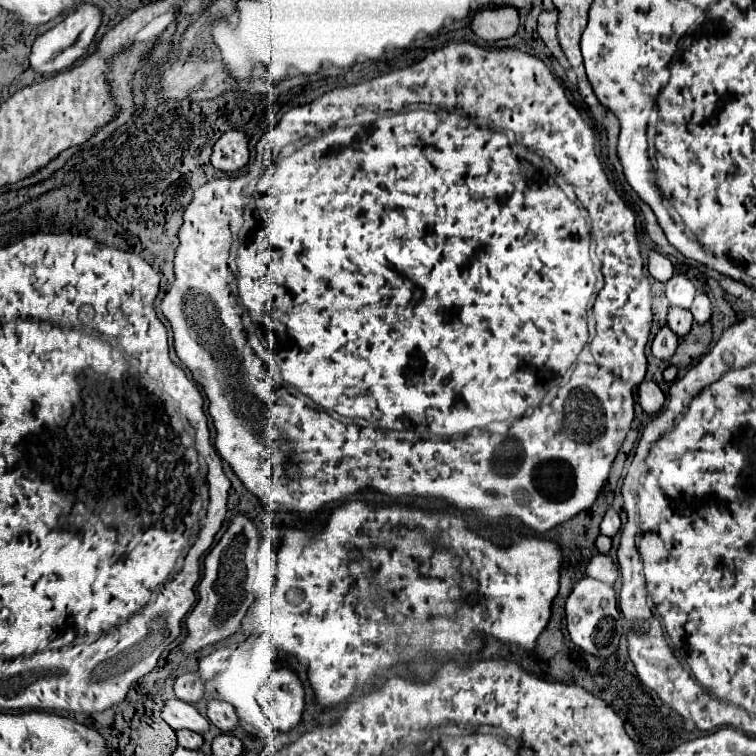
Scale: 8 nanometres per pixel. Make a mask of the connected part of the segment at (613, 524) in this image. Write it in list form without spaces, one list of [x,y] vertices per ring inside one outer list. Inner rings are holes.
[[[609,507],[607,513],[605,513],[605,517],[603,517],[603,521],[601,521],[601,533],[613,537],[613,535],[619,531],[619,527],[621,527],[619,513],[617,513],[613,507]]]

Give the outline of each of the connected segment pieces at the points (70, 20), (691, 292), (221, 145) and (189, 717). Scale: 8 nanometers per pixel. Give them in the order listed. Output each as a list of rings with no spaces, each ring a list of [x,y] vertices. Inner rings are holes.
[[[81,3],[73,13],[69,13],[61,23],[57,23],[53,29],[45,31],[43,35],[37,37],[33,43],[33,53],[31,53],[31,67],[43,75],[59,73],[63,69],[69,69],[79,57],[85,55],[89,43],[93,41],[99,25],[101,25],[101,9],[91,5],[91,3]]]
[[[673,275],[665,285],[667,285],[665,293],[667,293],[667,299],[669,299],[671,305],[679,305],[679,307],[685,307],[685,309],[691,307],[697,291],[695,291],[695,285],[687,277]]]
[[[237,129],[223,133],[213,147],[213,155],[211,155],[213,167],[231,173],[241,169],[247,161],[249,161],[249,149],[247,149],[245,133]]]
[[[169,699],[161,717],[175,729],[191,729],[197,733],[205,733],[209,729],[209,719],[199,713],[199,709],[181,699]]]

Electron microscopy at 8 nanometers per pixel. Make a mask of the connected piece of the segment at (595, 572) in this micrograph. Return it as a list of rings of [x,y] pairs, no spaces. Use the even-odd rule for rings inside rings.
[[[595,553],[593,559],[587,565],[587,575],[593,577],[593,579],[603,581],[607,585],[613,585],[619,577],[619,569],[617,569],[617,565],[613,563],[613,559],[609,555]]]

